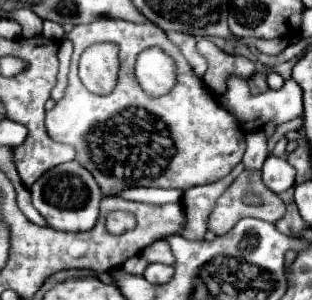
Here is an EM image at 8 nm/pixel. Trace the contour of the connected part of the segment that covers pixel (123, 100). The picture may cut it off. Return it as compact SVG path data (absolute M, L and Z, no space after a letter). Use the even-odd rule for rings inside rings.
M98 19L90 25L76 25L66 33L66 39L74 45L70 85L54 109L46 111L46 129L54 141L76 149L76 161L90 169L104 195L116 197L130 187L186 191L226 177L242 161L246 141L238 121L216 103L214 95L202 89L180 49L168 41L160 27L152 23L136 25L118 19ZM94 43L114 43L120 47L118 83L108 95L90 93L76 73L76 61ZM152 45L176 63L176 85L158 99L148 97L134 77L138 53Z

